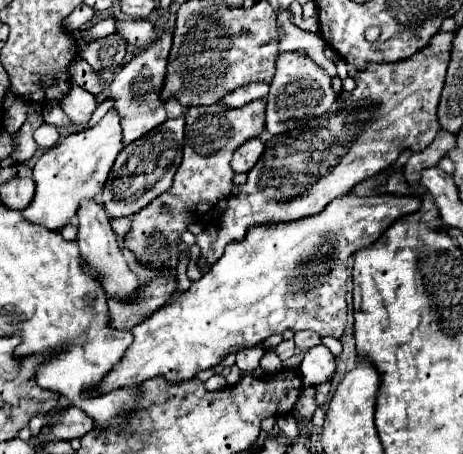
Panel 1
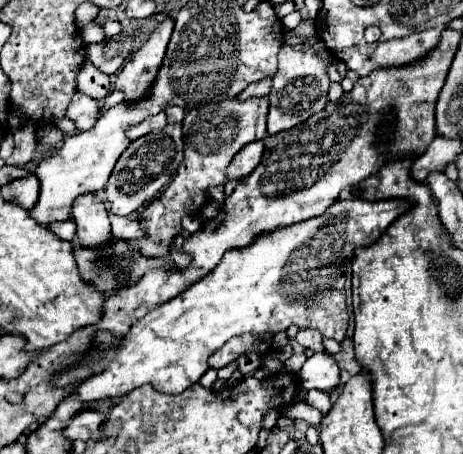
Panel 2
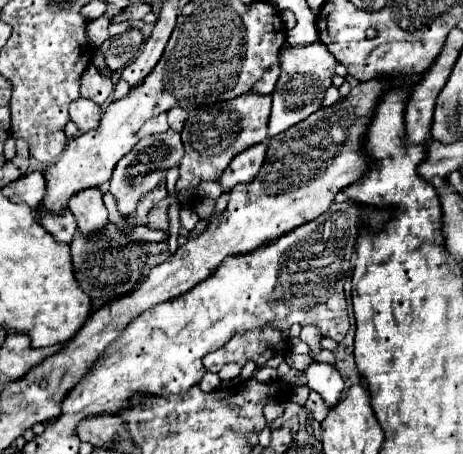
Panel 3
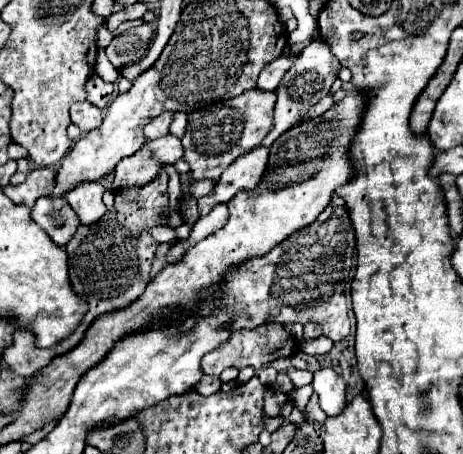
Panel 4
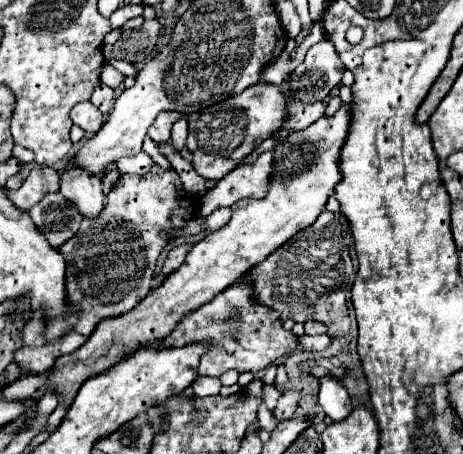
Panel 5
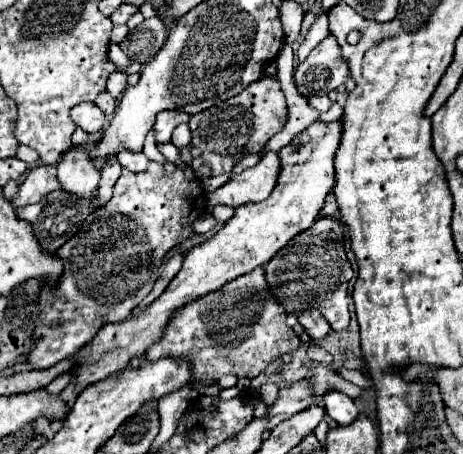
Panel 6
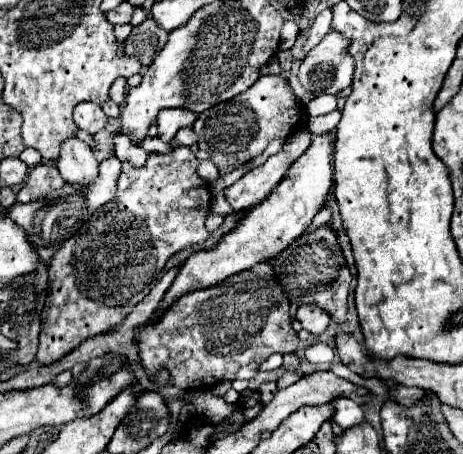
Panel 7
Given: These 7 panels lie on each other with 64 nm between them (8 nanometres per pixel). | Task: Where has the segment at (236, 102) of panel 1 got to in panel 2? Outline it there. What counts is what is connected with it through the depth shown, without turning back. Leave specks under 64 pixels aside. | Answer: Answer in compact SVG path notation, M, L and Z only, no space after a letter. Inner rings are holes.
M272 78L260 80L256 84L250 84L242 94L236 96L236 100L246 100L246 98L252 98L252 96L268 96L270 88L272 88Z

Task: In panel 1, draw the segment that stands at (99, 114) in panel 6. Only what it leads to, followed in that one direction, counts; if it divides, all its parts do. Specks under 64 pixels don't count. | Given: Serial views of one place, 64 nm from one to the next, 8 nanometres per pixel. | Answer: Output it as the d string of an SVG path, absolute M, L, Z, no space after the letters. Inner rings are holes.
M72 84L70 94L62 100L60 106L62 106L62 110L68 114L68 118L70 118L74 124L86 126L98 104L96 104L96 98L94 98L90 92L86 92L86 90L82 90L80 86Z

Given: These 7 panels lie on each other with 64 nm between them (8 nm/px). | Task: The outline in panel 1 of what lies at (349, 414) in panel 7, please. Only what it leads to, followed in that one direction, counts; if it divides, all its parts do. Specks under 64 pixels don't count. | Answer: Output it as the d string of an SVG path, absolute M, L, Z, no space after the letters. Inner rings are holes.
M324 344L310 348L302 356L304 356L304 360L300 364L300 376L302 376L302 382L306 386L324 384L334 376L336 360L334 360L332 352Z

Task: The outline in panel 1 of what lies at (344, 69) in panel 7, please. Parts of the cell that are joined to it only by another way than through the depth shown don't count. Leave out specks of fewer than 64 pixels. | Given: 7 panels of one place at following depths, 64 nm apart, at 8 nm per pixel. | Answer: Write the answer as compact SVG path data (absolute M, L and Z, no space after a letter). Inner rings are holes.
M282 52L276 60L276 76L270 82L270 94L266 96L266 130L270 134L282 134L292 128L302 126L304 122L322 116L336 100L330 76L314 60L298 52Z

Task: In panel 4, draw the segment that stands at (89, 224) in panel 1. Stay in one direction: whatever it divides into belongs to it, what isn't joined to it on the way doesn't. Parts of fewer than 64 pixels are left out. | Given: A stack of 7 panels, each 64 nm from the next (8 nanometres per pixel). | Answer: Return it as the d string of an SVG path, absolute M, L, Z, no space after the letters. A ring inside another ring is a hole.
M86 182L86 184L76 184L76 188L70 188L64 194L64 198L80 216L82 224L94 224L108 210L102 202L102 194L104 194L104 188L100 182Z

